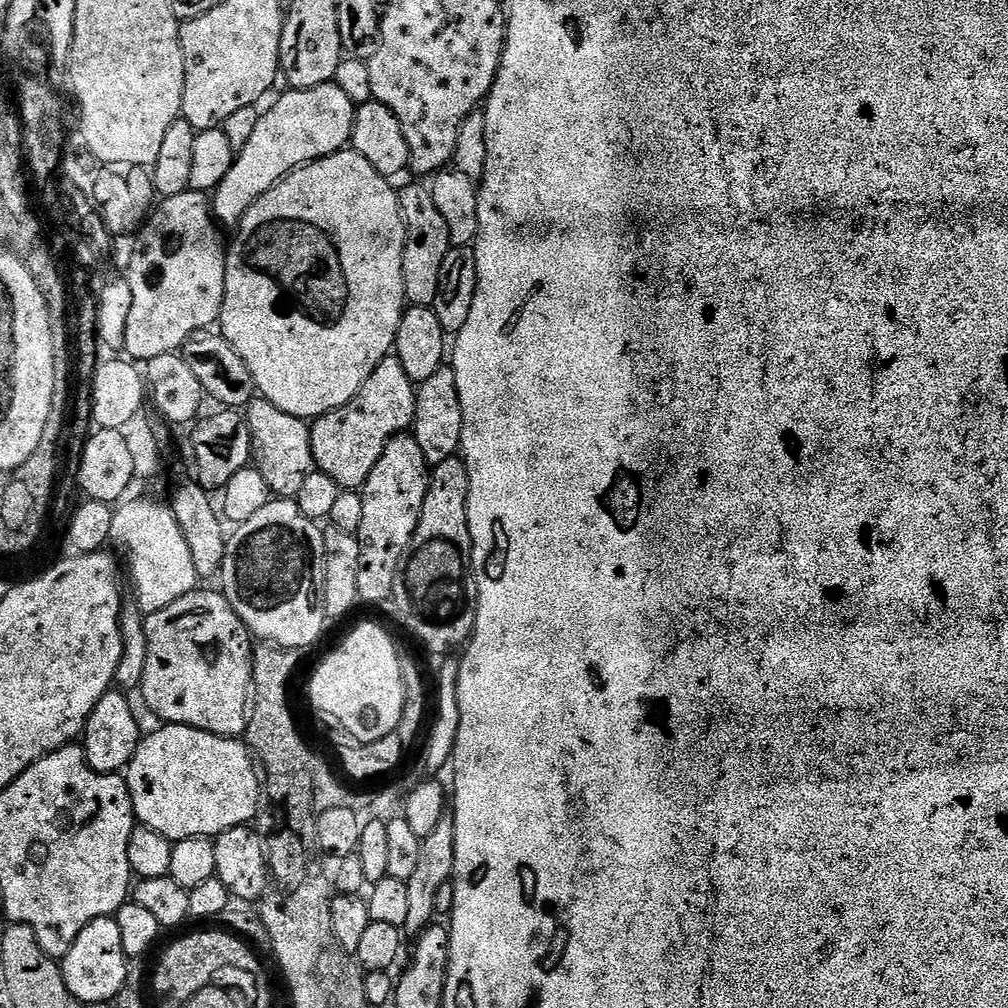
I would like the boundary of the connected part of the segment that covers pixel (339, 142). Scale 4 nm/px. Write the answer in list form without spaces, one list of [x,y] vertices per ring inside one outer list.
[[[329,82],[317,88],[298,88],[285,91],[285,93],[285,96],[277,98],[276,105],[269,112],[265,111],[261,115],[250,142],[246,142],[243,150],[233,159],[230,174],[226,174],[226,178],[222,178],[222,182],[214,190],[210,203],[221,225],[239,225],[244,215],[250,210],[250,206],[254,206],[258,198],[266,195],[285,176],[304,167],[305,164],[313,164],[315,160],[321,160],[349,147],[357,105],[347,96],[346,91],[340,89],[335,82]]]

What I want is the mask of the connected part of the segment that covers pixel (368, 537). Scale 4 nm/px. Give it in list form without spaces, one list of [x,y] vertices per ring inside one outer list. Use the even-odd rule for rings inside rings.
[[[401,434],[392,439],[386,446],[386,450],[382,450],[382,458],[378,458],[378,466],[374,466],[374,470],[370,470],[370,478],[366,478],[364,487],[359,493],[362,500],[363,517],[361,528],[357,530],[355,538],[360,544],[360,565],[358,566],[358,594],[360,600],[363,603],[368,604],[380,604],[383,600],[388,600],[392,596],[392,591],[397,591],[398,588],[398,577],[402,572],[402,561],[408,555],[408,547],[410,542],[414,538],[414,534],[418,530],[418,518],[422,514],[422,502],[426,498],[426,490],[428,489],[428,477],[430,475],[430,466],[426,462],[426,458],[422,454],[422,446],[418,446],[415,435],[412,434]]]

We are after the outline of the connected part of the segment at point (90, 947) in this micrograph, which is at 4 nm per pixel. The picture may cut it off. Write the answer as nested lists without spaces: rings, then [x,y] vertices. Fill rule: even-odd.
[[[103,916],[90,922],[78,934],[70,954],[66,954],[60,964],[66,986],[74,998],[90,1006],[115,1001],[128,977],[130,957],[122,950],[122,934],[118,931],[118,922],[111,916]]]

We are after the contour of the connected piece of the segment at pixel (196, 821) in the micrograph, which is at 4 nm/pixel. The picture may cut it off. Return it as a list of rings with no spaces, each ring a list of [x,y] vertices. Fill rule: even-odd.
[[[185,724],[160,727],[164,728],[141,739],[126,769],[137,821],[173,842],[199,836],[215,838],[231,828],[251,825],[260,808],[262,776],[249,745]]]

